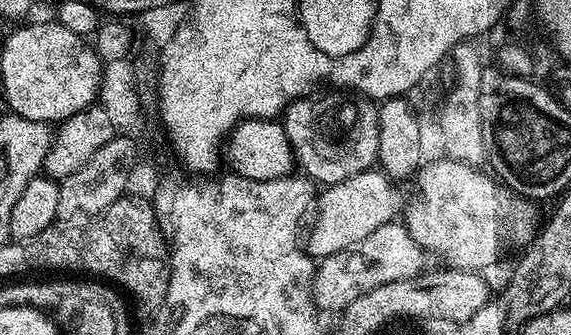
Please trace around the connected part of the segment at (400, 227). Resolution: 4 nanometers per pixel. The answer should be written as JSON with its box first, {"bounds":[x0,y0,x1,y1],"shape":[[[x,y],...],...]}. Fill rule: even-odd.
{"bounds":[313,220,427,310],"shape":[[[400,220],[389,221],[376,231],[371,231],[359,243],[350,245],[343,251],[335,251],[335,255],[320,258],[315,265],[313,276],[313,302],[318,310],[346,309],[359,295],[367,295],[367,291],[375,291],[375,287],[383,287],[383,283],[396,281],[412,281],[426,272],[427,253],[419,242],[409,233],[409,228]]]}

